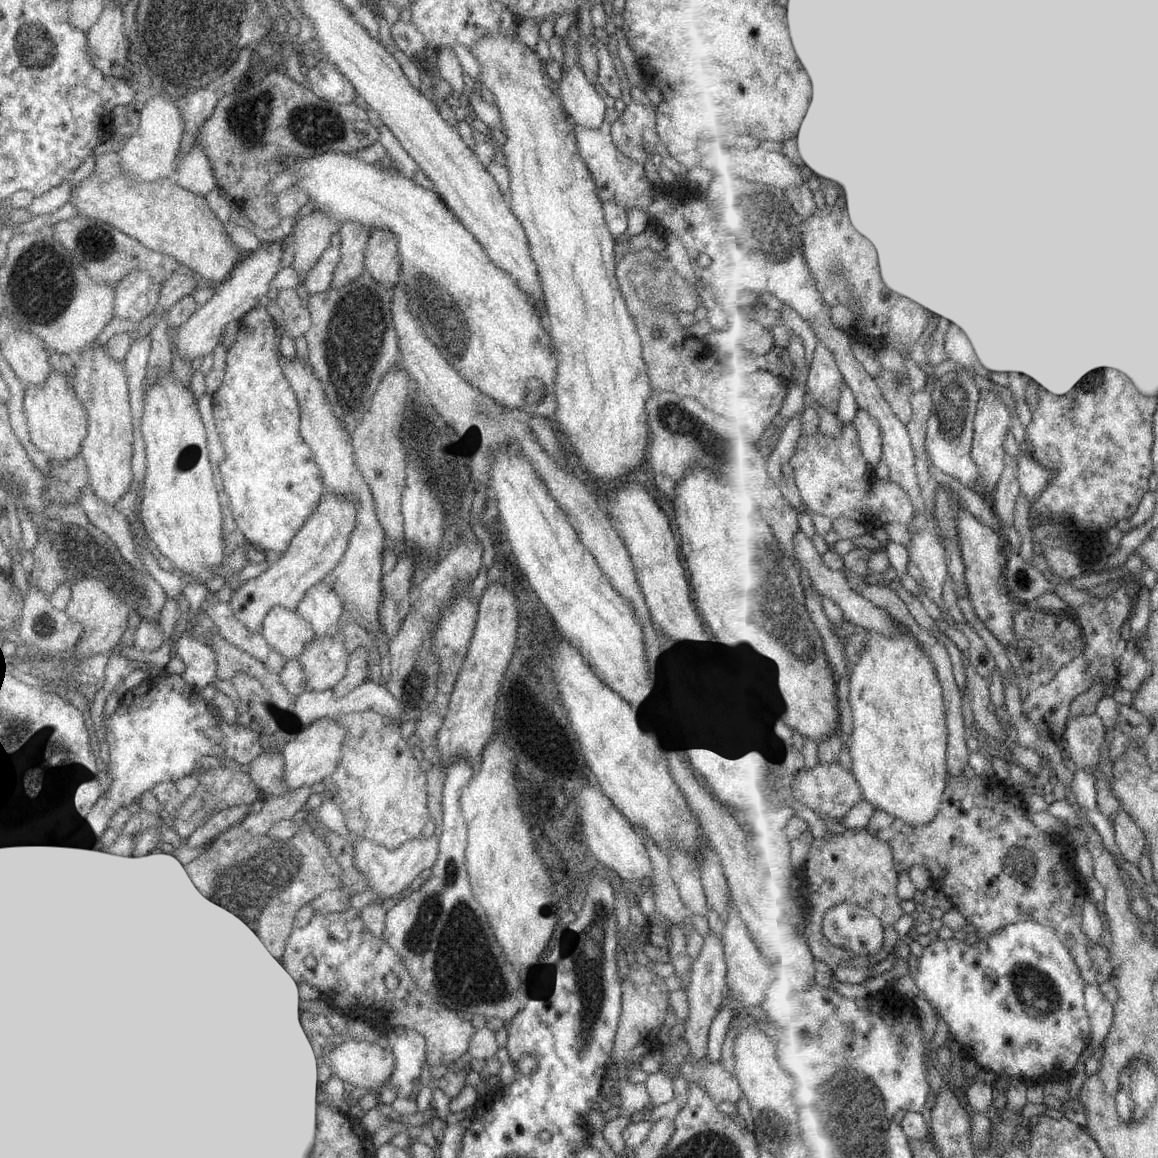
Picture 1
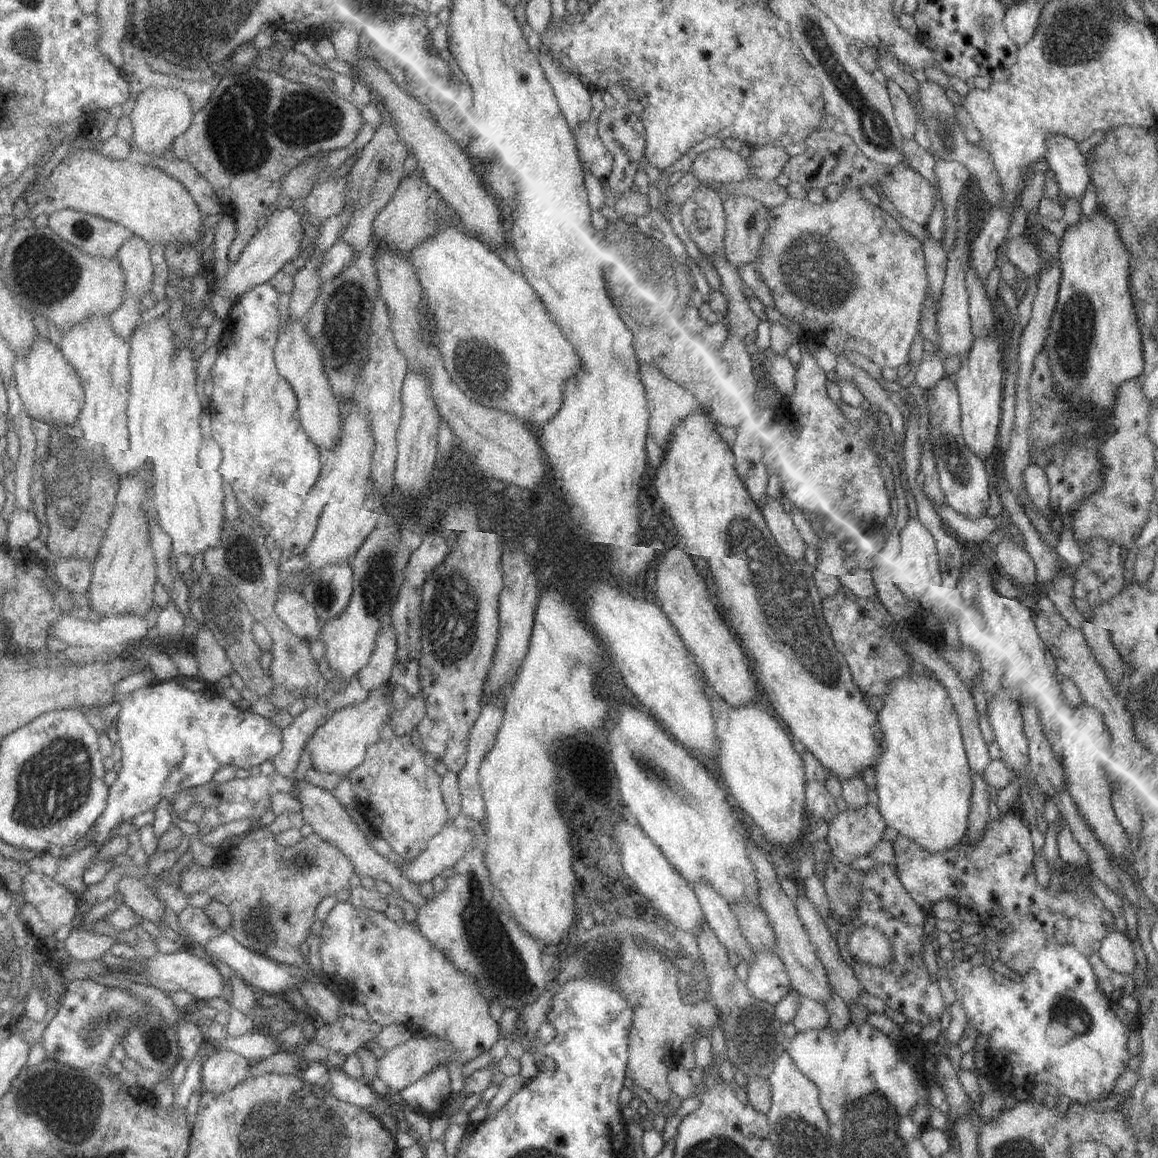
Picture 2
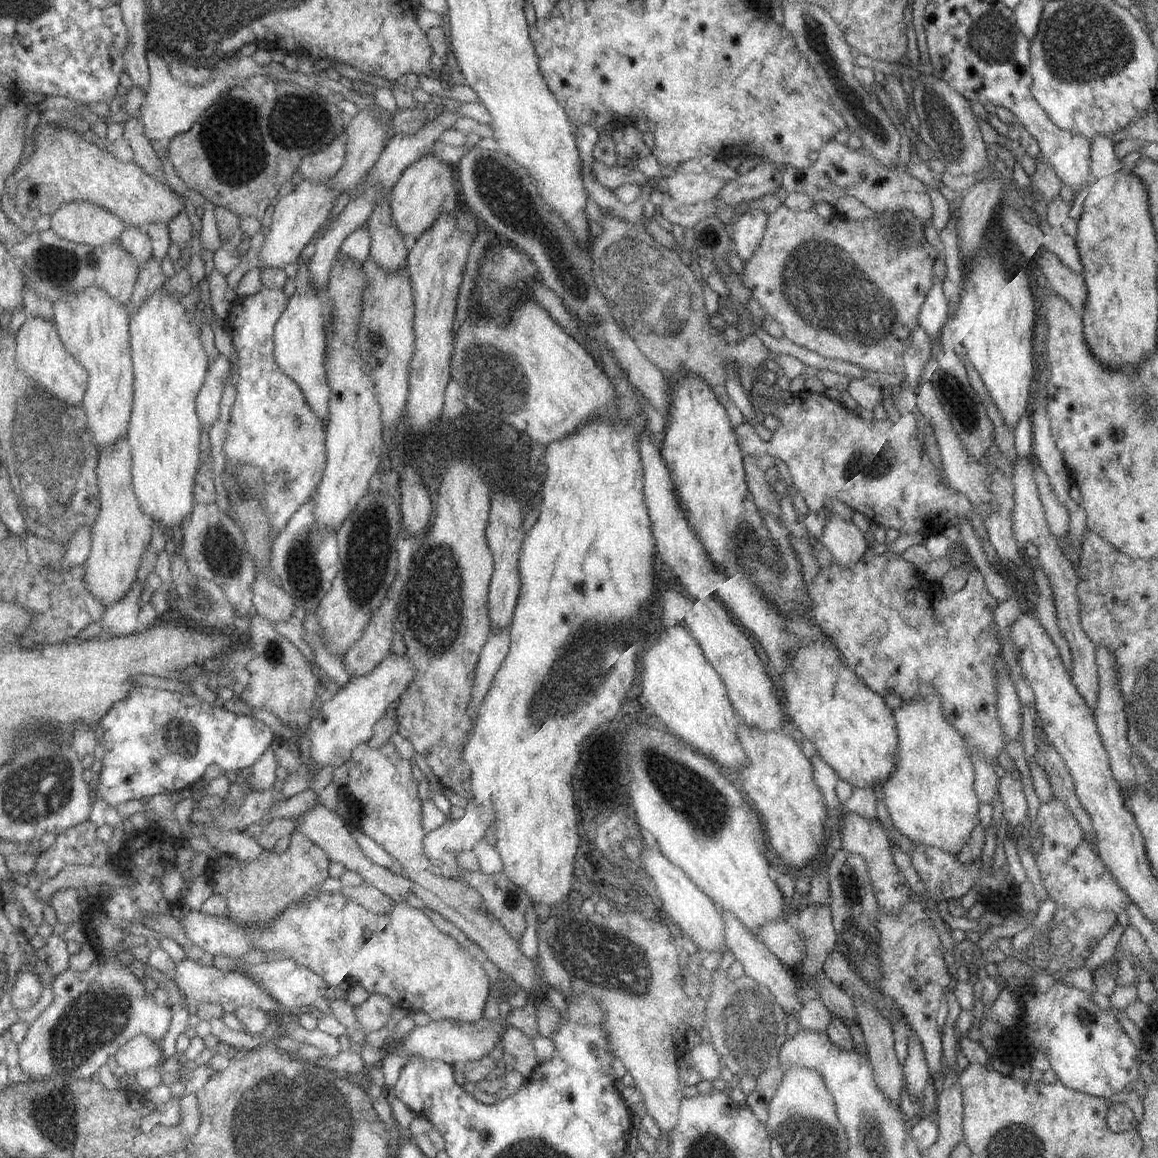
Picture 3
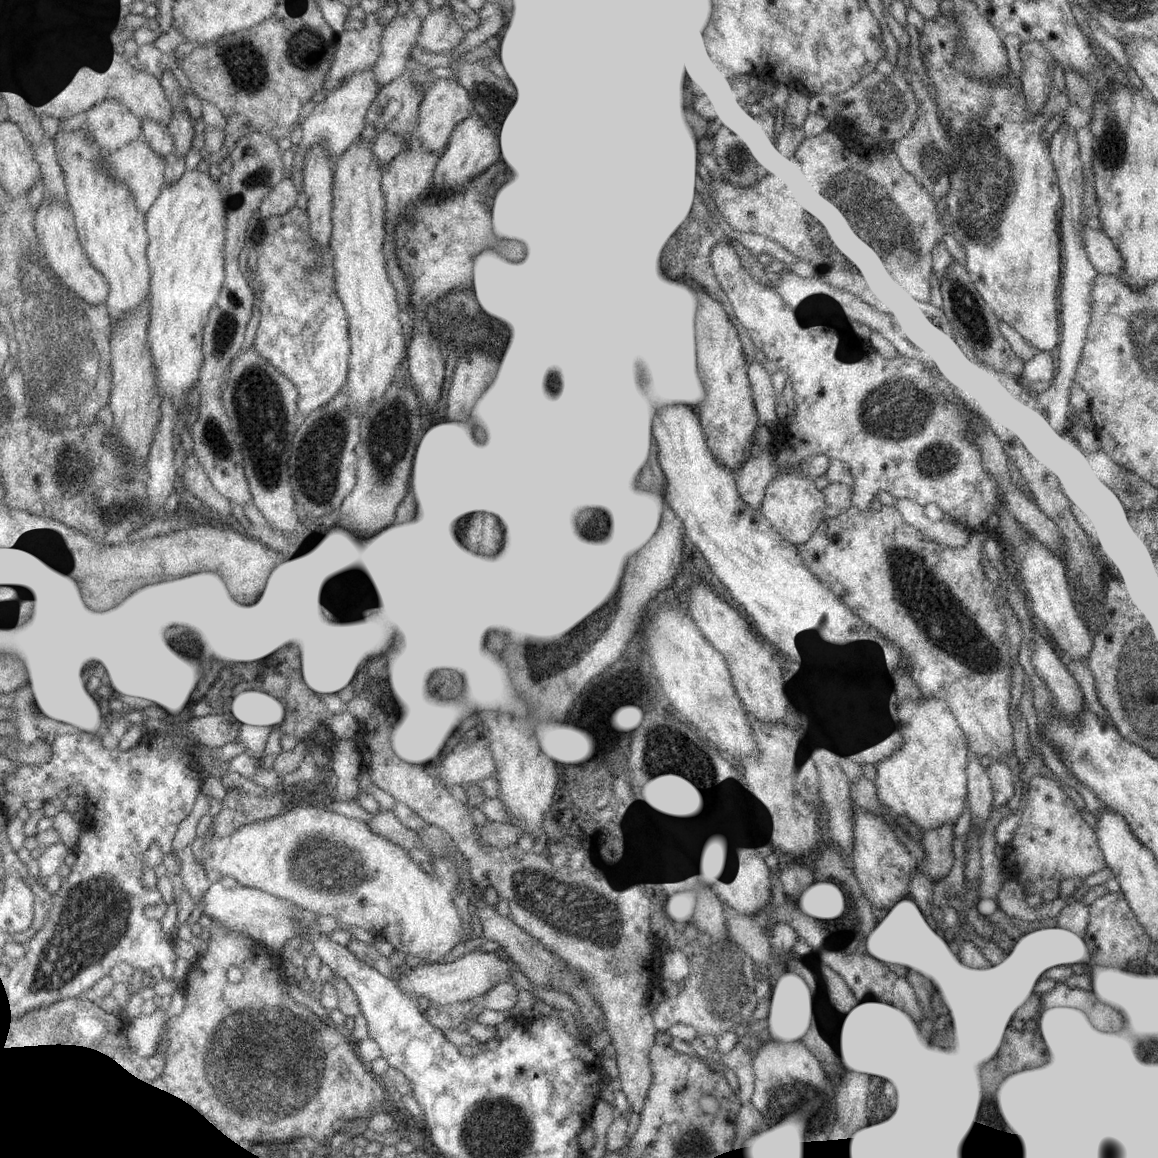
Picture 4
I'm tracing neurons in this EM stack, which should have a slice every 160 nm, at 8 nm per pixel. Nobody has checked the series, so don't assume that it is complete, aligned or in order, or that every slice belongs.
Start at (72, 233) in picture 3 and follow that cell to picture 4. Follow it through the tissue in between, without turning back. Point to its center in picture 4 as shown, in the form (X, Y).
(114, 125)

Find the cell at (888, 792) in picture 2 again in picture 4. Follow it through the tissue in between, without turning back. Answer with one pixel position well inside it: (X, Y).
(925, 780)

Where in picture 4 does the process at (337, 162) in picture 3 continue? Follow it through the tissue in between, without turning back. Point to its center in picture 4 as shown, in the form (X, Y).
(356, 50)

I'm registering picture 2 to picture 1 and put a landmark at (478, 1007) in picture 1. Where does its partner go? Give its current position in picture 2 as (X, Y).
(492, 1007)

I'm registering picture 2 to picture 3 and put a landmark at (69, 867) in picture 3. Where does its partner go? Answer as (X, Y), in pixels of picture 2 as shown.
(91, 867)

